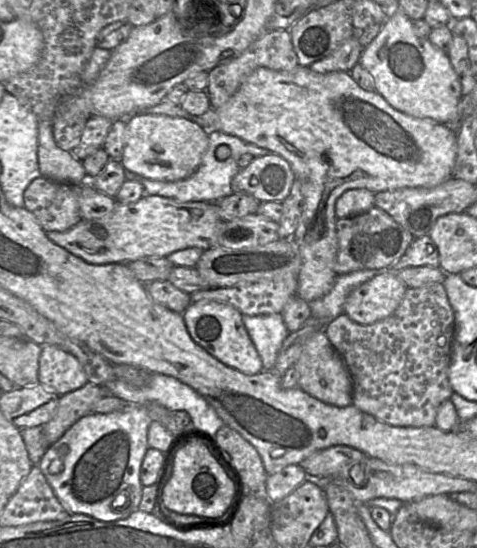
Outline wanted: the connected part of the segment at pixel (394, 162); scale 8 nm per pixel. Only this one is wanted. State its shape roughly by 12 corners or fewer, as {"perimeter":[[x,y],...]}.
{"perimeter":[[258,68],[214,128],[302,184],[297,296],[337,273],[350,189],[452,178],[456,132],[349,72]]}

